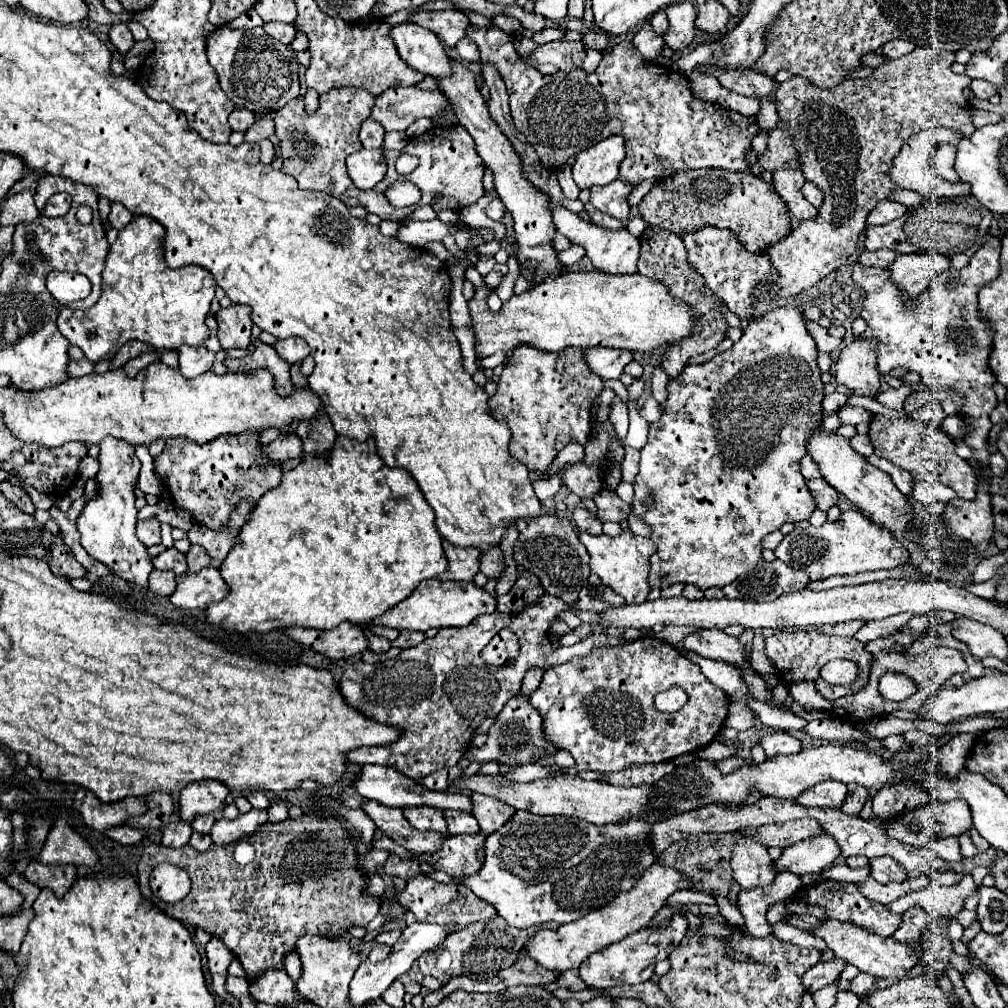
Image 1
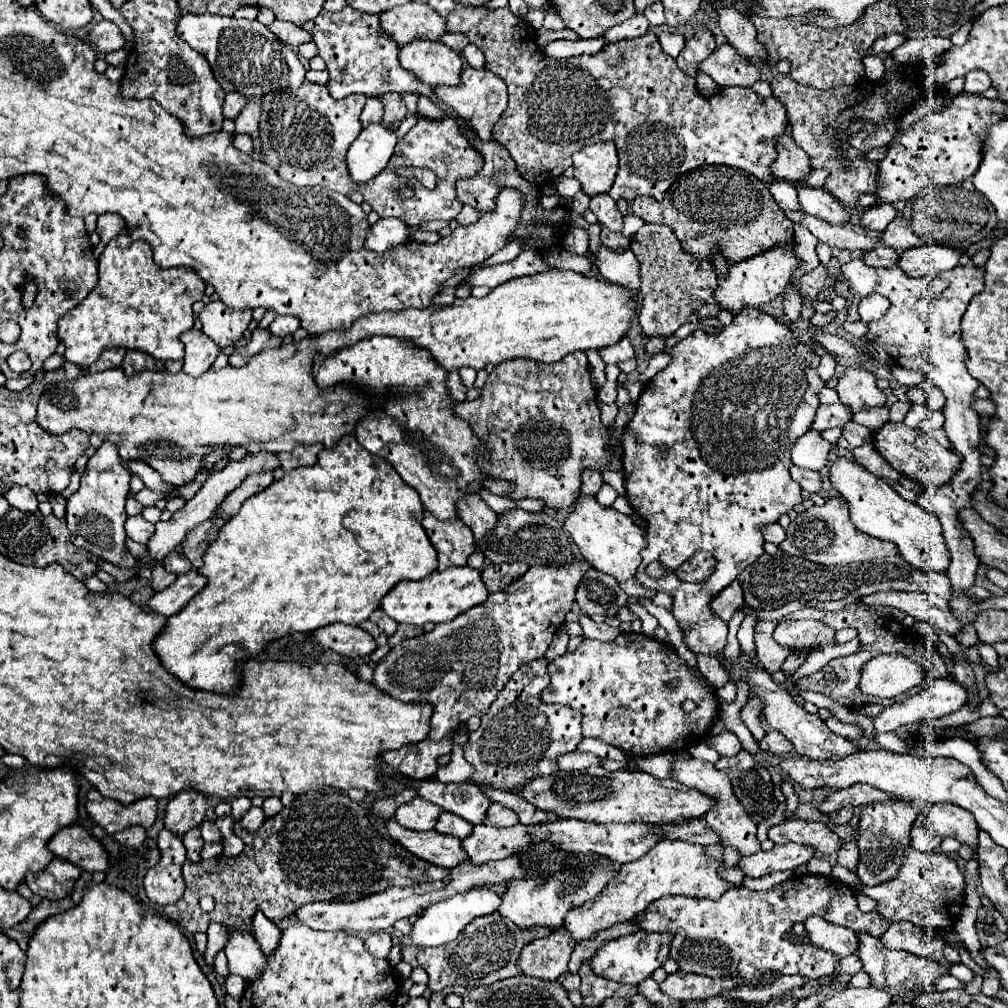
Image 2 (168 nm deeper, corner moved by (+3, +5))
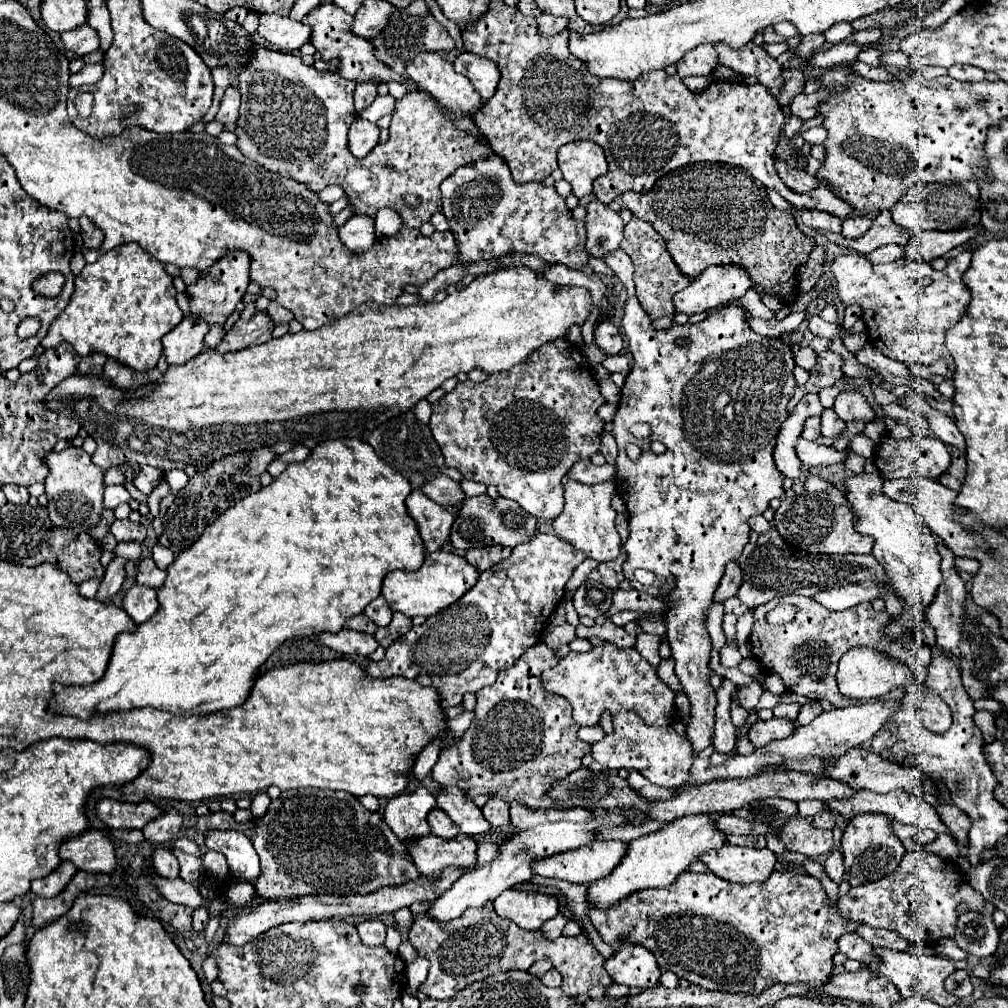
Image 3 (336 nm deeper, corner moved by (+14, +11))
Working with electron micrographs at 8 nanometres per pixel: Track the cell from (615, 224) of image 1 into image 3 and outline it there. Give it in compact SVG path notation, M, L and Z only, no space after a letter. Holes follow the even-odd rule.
M616 250L616 252L610 252L610 254L606 256L606 264L616 272L618 280L626 286L628 296L634 296L634 294L636 294L636 290L634 290L634 280L632 280L634 266L632 266L630 256L626 256L622 250Z

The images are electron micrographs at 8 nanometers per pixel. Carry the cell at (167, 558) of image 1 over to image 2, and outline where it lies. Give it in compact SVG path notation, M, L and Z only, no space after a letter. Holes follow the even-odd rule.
M173 550L171 554L167 554L167 556L163 558L161 566L163 566L165 570L173 572L173 574L183 574L183 572L189 572L189 570L191 570L189 560L185 558L185 554L181 554L181 552L177 552L177 550Z

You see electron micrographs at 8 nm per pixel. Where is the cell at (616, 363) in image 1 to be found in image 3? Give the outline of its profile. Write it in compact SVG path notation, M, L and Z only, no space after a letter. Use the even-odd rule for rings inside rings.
M612 322L598 324L598 328L596 328L596 342L600 344L600 348L606 354L620 354L620 350L624 348L622 334Z

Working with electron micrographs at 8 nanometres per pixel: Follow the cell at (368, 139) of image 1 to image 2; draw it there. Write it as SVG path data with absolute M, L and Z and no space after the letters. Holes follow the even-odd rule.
M367 98L367 104L361 112L361 124L363 128L369 126L369 124L375 124L375 122L381 122L381 116L383 116L383 104L379 98Z

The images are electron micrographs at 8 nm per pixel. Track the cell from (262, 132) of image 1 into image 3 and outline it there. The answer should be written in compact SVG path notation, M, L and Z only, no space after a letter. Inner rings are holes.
M230 86L226 88L224 92L224 98L220 102L220 110L216 114L214 120L218 120L220 124L230 124L230 122L236 122L238 118L238 108L240 108L240 92L236 86Z

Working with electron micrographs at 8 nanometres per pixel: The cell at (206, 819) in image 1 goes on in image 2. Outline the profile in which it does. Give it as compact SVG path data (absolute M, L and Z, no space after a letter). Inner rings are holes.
M205 820L205 822L199 826L199 830L201 830L201 836L203 836L203 840L205 840L205 842L223 840L223 836L221 836L221 832L219 832L219 828L215 826L215 822L213 822L213 820Z

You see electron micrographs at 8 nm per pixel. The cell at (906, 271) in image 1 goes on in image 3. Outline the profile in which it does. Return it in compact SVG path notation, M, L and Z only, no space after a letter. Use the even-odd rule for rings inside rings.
M962 228L962 230L918 232L906 244L906 258L918 262L932 262L947 252L978 236L982 228Z

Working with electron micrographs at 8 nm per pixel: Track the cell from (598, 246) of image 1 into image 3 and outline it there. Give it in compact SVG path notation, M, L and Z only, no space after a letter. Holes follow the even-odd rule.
M628 298L622 328L628 336L628 346L634 356L630 376L626 376L626 384L620 390L622 398L618 412L612 422L614 438L620 448L616 460L616 492L622 496L630 512L630 538L624 544L628 554L624 562L624 576L630 580L632 588L644 590L652 596L660 596L660 584L676 582L676 588L664 596L670 606L664 616L668 628L666 636L672 648L672 658L676 662L674 672L692 704L690 720L686 724L686 738L694 748L694 756L698 756L706 746L712 744L716 708L716 692L708 684L712 642L704 628L704 620L708 608L712 606L720 578L724 576L724 566L730 560L738 560L744 544L748 542L748 518L762 514L772 498L780 498L784 494L784 476L778 472L772 460L772 452L780 424L788 418L786 404L796 390L796 380L792 376L796 362L794 352L780 338L764 338L752 332L746 324L744 310L736 304L718 308L700 324L676 324L672 330L658 332L652 328L652 320L636 302L636 298ZM680 336L690 338L690 344L680 348L676 344L676 338ZM636 422L650 424L652 436L646 440L634 438L628 428ZM654 440L666 444L668 452L654 454L650 450L650 442ZM630 442L642 448L642 456L636 462L630 460L624 450ZM638 568L654 572L654 584L642 586L632 576Z

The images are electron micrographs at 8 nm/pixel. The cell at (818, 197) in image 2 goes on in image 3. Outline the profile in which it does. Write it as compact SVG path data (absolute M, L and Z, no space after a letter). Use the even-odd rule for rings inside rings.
M800 210L798 212L802 222L814 230L826 230L826 232L840 232L842 228L842 220L826 214L826 212L818 212L818 210Z

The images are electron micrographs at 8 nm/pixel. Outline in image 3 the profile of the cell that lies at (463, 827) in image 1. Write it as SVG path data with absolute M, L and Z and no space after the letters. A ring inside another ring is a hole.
M438 806L428 814L428 824L430 824L434 836L446 838L446 840L458 836L458 826L456 826L456 824L448 818L448 814L442 812L442 808L438 808Z

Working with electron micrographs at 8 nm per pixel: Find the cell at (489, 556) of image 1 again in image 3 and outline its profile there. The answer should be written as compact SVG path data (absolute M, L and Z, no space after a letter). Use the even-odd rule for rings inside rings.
M444 474L440 476L434 476L434 480L426 480L426 484L422 484L420 488L428 498L432 498L434 502L450 508L460 508L462 506L462 500L466 498L460 484Z

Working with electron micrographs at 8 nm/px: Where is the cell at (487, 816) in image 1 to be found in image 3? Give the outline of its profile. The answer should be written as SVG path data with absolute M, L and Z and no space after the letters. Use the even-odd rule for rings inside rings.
M490 798L490 800L484 804L482 814L484 814L484 818L486 818L494 828L498 828L498 826L510 824L508 810L510 810L510 806L508 806L504 800L500 800L500 798Z

